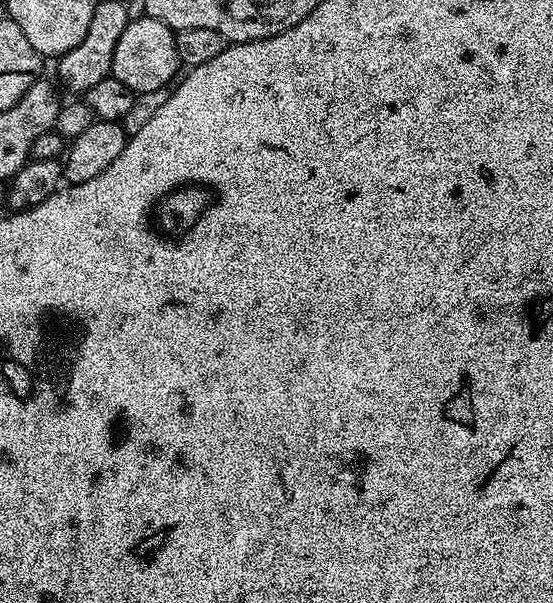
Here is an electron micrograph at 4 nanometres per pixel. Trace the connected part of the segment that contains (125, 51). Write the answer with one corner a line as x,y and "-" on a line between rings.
140,16
130,19
123,35
119,35
119,43
115,43
111,74
134,95
147,91
159,91
159,87
169,85
178,76
177,69
179,70
174,30
164,25
157,17

